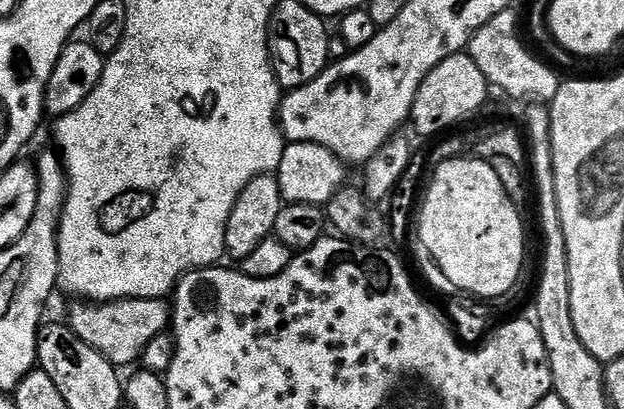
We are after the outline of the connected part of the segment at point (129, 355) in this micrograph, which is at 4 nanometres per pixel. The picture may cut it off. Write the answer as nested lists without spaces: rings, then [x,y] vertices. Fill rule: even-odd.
[[[125,297],[106,302],[75,301],[67,323],[71,330],[116,367],[140,358],[144,346],[160,336],[170,324],[170,306],[162,298]]]

